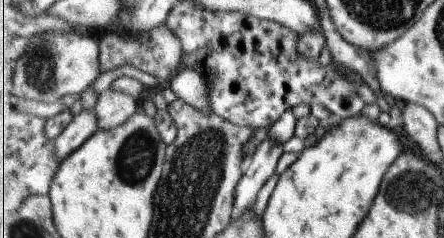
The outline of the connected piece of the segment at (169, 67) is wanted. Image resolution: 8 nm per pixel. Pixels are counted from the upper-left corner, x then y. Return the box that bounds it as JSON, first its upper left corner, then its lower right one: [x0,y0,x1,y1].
[99,24,182,82]

